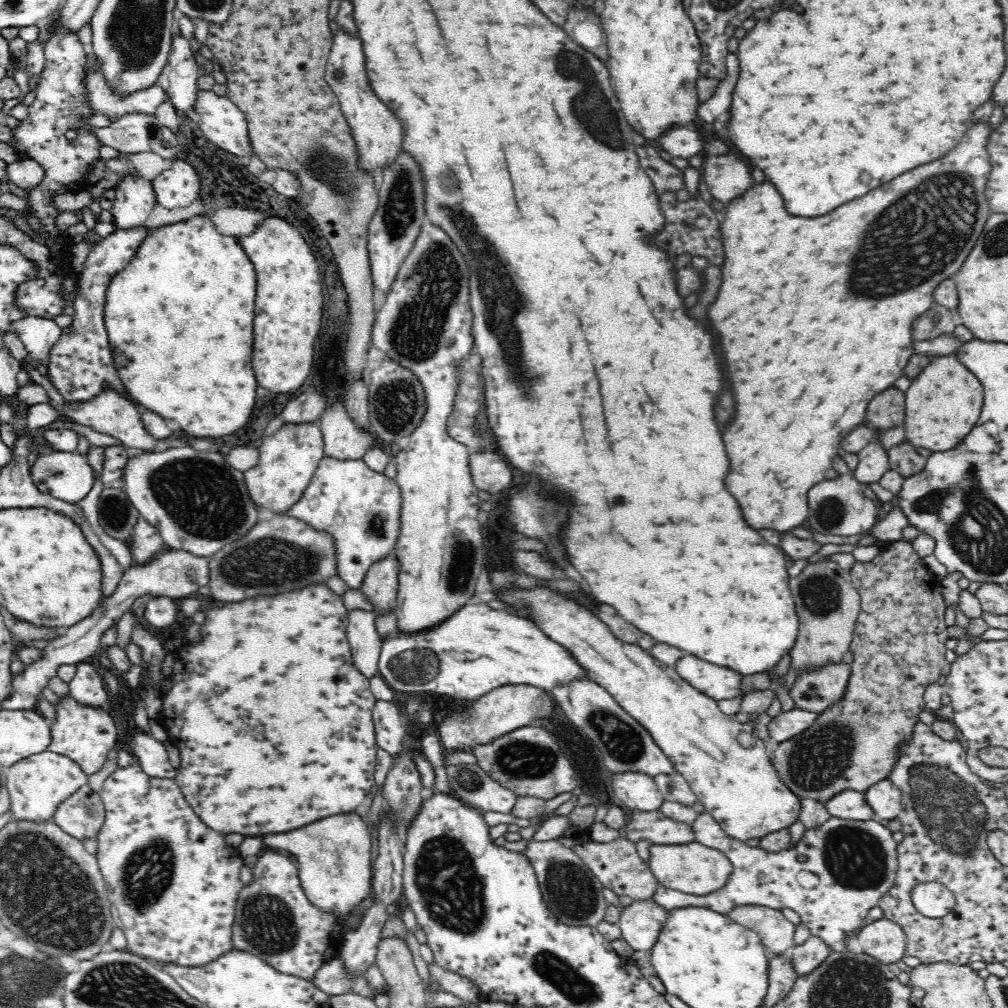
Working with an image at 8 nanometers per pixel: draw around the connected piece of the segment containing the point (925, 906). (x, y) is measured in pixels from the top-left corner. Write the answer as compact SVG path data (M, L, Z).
M934 881L913 886L910 896L916 910L932 919L949 916L955 906L954 893L946 885Z

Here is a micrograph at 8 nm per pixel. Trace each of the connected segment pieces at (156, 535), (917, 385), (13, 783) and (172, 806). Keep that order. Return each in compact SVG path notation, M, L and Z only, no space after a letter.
M140 516L136 526L134 526L134 534L132 534L129 549L133 562L142 564L149 561L155 554L166 550L166 546L162 535L158 532L158 528L152 526Z
M956 355L932 357L906 393L905 438L915 447L948 452L974 430L983 406L983 386Z
M49 750L42 754L32 754L22 758L6 773L6 786L9 792L9 811L13 820L25 820L34 824L44 824L54 818L58 806L70 798L82 785L88 783L88 776L80 767L66 756L54 754Z
M140 764L118 768L112 776L108 776L104 780L104 786L99 793L102 801L104 801L104 805L106 805L106 820L104 820L104 826L102 826L100 834L98 834L98 849L95 856L99 863L104 882L106 883L114 924L116 927L120 927L124 931L124 934L126 934L128 946L125 950L152 960L155 963L168 961L178 963L178 965L195 967L216 960L221 954L227 953L232 949L231 928L233 918L235 917L238 893L243 887L242 879L240 879L243 859L240 858L240 854L235 848L226 842L224 834L216 832L202 821L186 800L184 793L180 790L180 785L176 784L176 781L168 778L152 777L144 772Z

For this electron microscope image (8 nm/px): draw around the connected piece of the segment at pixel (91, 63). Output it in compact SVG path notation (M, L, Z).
M89 49L85 54L85 77L81 80L83 86L85 86L85 104L90 107L90 111L94 112L94 115L104 115L110 123L117 122L120 118L123 118L128 114L140 114L146 115L146 117L156 117L157 111L160 106L164 105L166 101L166 92L156 81L146 89L138 89L135 91L128 91L123 95L120 95L110 83L108 83L108 77L104 75L104 61L94 56L94 52Z

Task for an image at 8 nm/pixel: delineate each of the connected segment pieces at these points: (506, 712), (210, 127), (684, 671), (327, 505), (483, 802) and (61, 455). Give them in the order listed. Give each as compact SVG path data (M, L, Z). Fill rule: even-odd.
M504 685L484 694L480 700L476 701L476 704L472 703L472 706L478 712L479 719L477 721L470 721L466 708L462 708L462 712L448 715L438 728L440 741L446 751L468 751L476 745L489 743L496 737L509 734L524 726L530 726L534 720L552 718L556 702L548 690L534 685Z
M199 90L196 105L196 112L202 116L200 123L202 133L210 143L234 156L242 156L242 158L254 156L247 119L227 96L218 96L212 90Z
M686 654L675 664L676 672L696 690L720 702L742 697L743 674Z
M324 456L314 478L290 515L334 535L338 575L350 589L360 589L370 565L389 555L401 528L401 490L396 480L374 472L363 460L338 460Z
M478 765L446 768L449 788L471 807L485 812L510 814L516 806L517 794L494 782Z
M53 451L39 454L29 467L29 477L40 492L68 504L82 502L94 484L93 470L80 452Z

